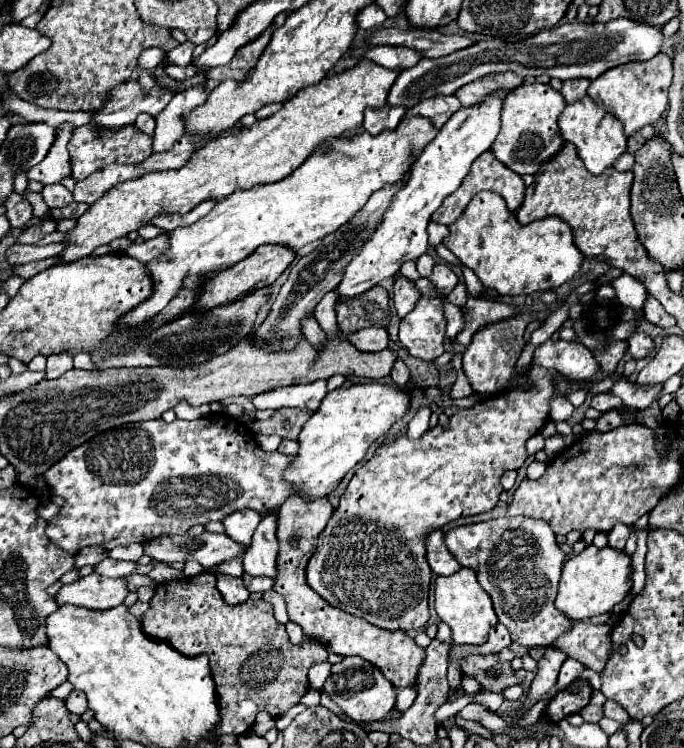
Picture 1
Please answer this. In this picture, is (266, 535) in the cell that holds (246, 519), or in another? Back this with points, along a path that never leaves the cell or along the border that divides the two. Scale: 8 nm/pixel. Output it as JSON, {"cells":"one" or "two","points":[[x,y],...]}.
{"cells":"two","points":[[248,546],[251,543],[253,532],[256,530],[256,527],[259,527],[261,521],[261,514]]}

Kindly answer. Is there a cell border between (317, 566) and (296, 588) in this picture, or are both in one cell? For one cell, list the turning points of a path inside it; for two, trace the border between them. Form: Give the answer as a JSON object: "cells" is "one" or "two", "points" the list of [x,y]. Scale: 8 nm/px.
{"cells":"two","points":[[333,514],[324,531],[320,533],[316,550],[308,561],[305,572],[306,581],[308,587],[311,587],[332,607],[343,609],[349,613]]}

